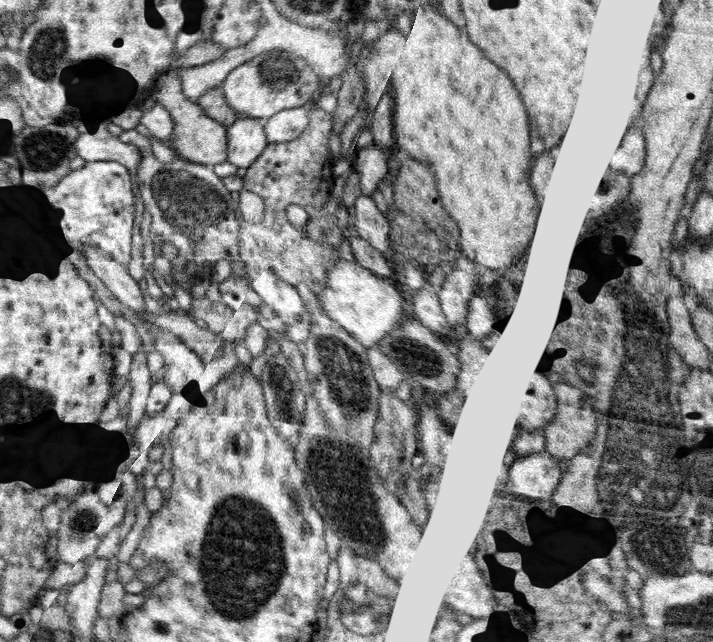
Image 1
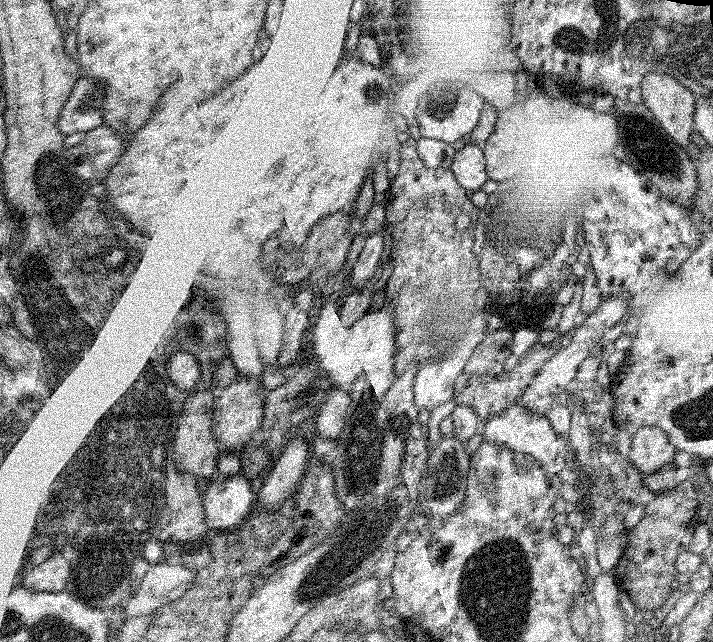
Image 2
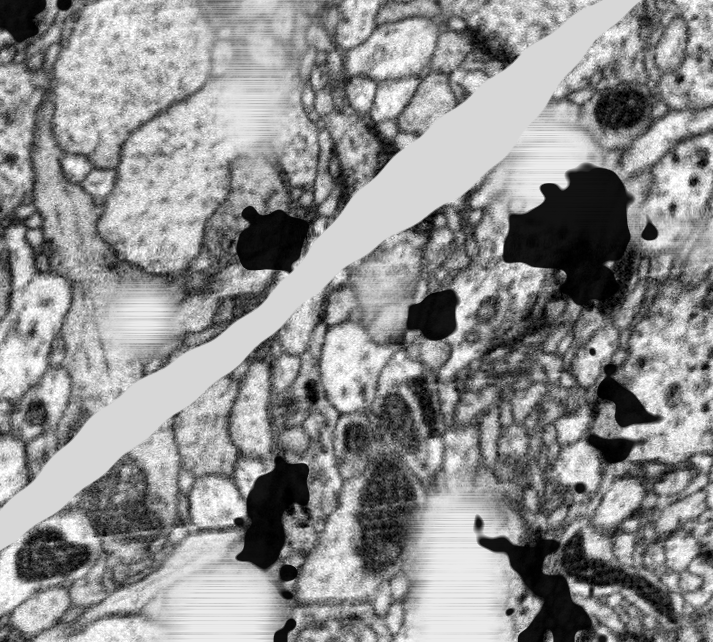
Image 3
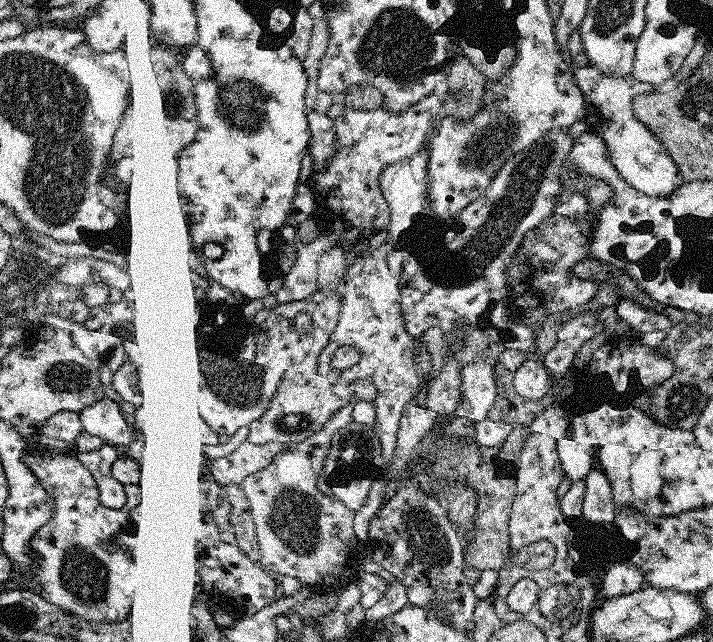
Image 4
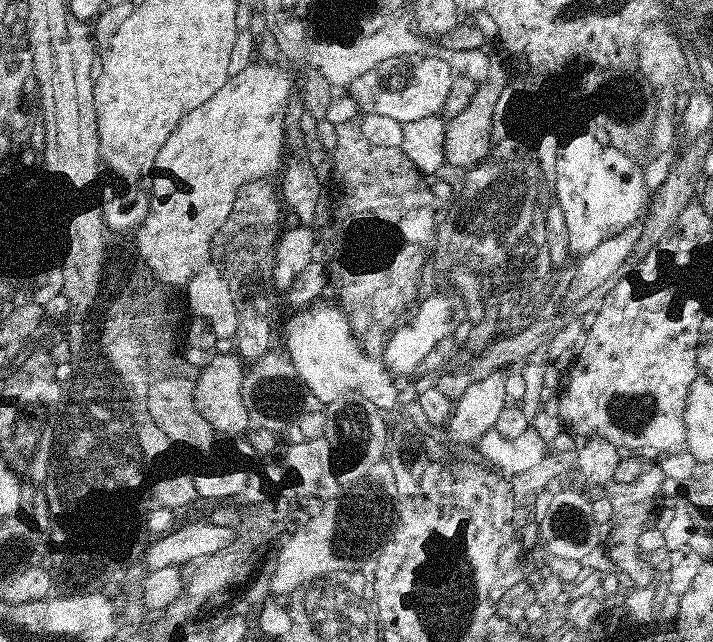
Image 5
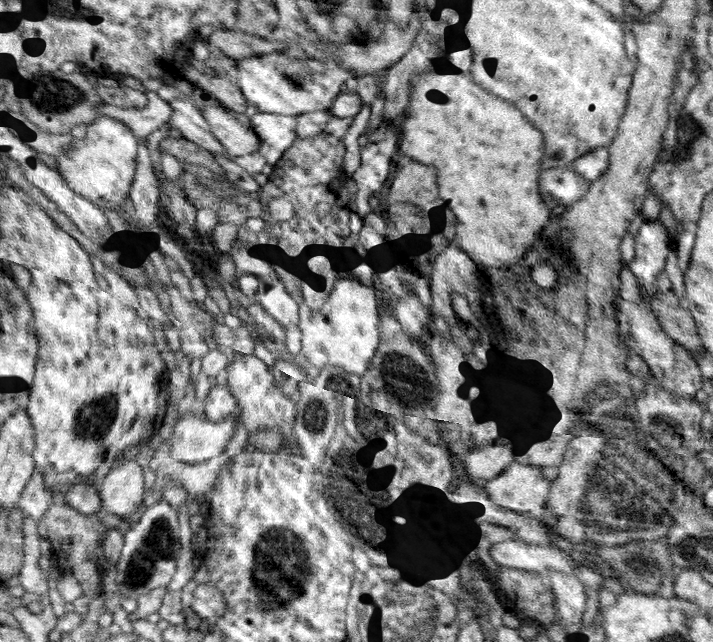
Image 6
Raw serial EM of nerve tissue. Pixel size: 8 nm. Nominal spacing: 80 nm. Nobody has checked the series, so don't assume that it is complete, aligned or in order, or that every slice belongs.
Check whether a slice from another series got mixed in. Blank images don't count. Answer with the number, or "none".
4

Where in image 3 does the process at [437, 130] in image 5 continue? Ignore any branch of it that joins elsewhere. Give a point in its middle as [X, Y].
[390, 98]

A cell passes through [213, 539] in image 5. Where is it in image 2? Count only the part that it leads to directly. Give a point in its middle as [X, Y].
[162, 581]

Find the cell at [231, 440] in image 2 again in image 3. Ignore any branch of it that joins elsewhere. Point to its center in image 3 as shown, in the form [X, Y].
[248, 426]

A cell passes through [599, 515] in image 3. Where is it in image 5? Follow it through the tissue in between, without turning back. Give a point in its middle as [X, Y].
[597, 461]

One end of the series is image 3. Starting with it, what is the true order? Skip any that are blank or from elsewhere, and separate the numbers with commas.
3, 6, 5, 1, 2

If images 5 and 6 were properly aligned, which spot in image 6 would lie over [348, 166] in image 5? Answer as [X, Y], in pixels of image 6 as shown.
[334, 157]

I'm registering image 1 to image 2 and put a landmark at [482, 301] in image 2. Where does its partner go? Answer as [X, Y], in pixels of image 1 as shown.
[230, 272]

